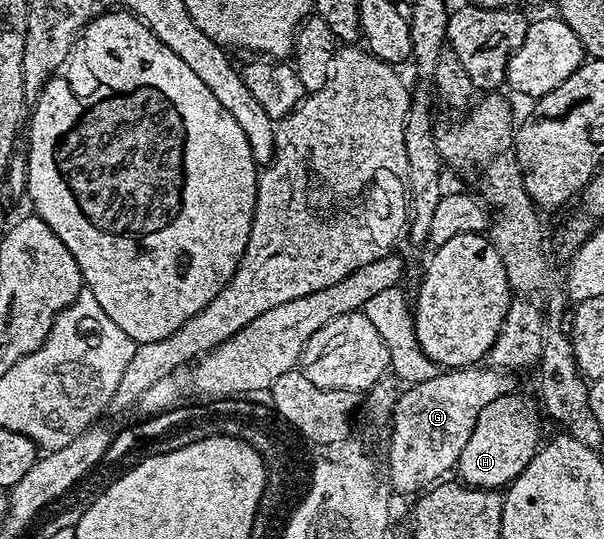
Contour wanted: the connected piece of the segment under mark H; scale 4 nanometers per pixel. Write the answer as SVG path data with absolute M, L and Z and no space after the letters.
M519 394L502 395L497 397L497 401L489 401L489 405L481 409L477 425L473 425L473 433L469 436L465 449L461 449L457 464L458 478L466 486L506 488L522 473L525 465L529 465L529 461L539 450L539 434L543 431L542 425L539 424L540 408L534 398L526 399Z

